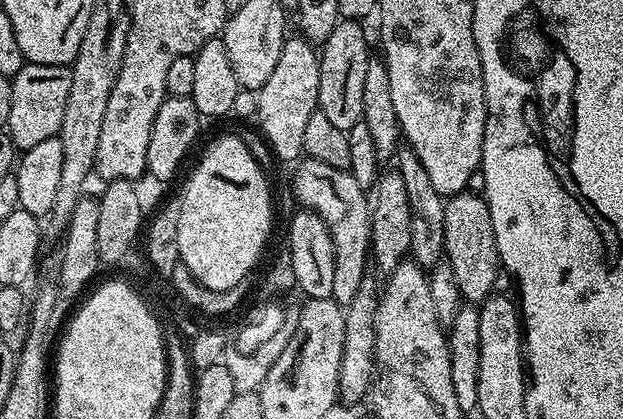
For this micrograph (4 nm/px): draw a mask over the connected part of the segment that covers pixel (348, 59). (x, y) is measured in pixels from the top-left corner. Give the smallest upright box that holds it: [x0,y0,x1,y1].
[318,21,370,131]

